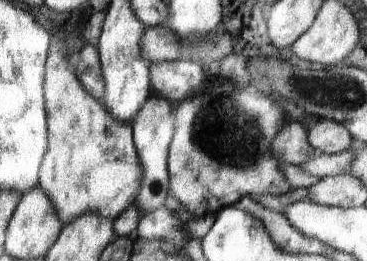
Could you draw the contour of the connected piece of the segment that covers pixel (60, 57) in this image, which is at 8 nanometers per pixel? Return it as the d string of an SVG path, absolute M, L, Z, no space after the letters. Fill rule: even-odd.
M54 38L50 51L46 96L50 115L50 146L41 170L41 186L57 206L58 214L67 225L85 214L96 213L117 219L131 206L138 204L145 181L145 166L135 141L133 123L118 120L106 106L85 89L77 71L70 68L68 46Z

